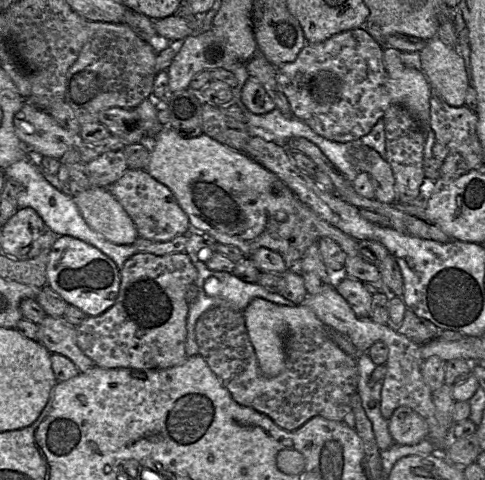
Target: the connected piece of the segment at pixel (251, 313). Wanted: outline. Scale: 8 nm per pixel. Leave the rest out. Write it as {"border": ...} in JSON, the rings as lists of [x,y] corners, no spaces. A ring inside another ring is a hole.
{"border":[[[254,298],[243,311],[245,325],[249,339],[254,347],[258,361],[258,366],[266,377],[276,377],[285,369],[284,337],[287,333],[302,328],[326,331],[336,345],[351,357],[356,357],[363,353],[358,353],[350,338],[339,332],[328,329],[315,313],[304,304],[295,306],[282,306],[262,298]]]}

